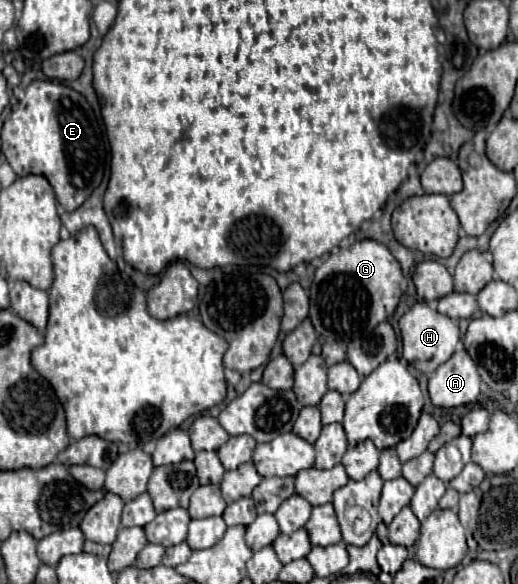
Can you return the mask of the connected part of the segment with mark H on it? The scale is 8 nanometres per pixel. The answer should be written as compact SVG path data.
M417 303L399 319L399 329L403 337L403 357L413 365L417 371L431 375L439 365L443 365L455 351L455 345L461 339L457 321L449 319L447 315L439 313L437 309L429 307L427 303Z

